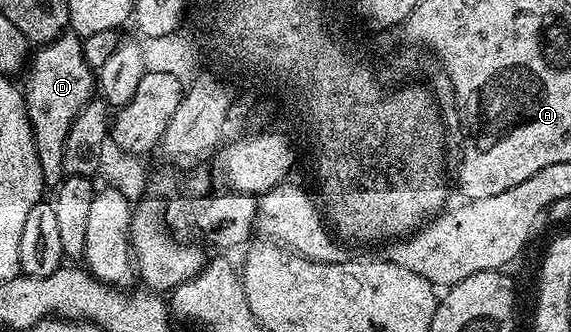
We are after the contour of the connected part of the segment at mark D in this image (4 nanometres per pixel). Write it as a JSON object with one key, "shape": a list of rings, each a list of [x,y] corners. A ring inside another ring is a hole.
{"shape":[[[62,33],[56,41],[38,46],[26,66],[27,82],[22,82],[23,103],[33,131],[33,147],[37,147],[37,163],[41,163],[43,184],[58,187],[63,184],[61,155],[65,155],[65,139],[77,115],[96,96],[97,73],[85,59],[83,42],[76,33]]]}

